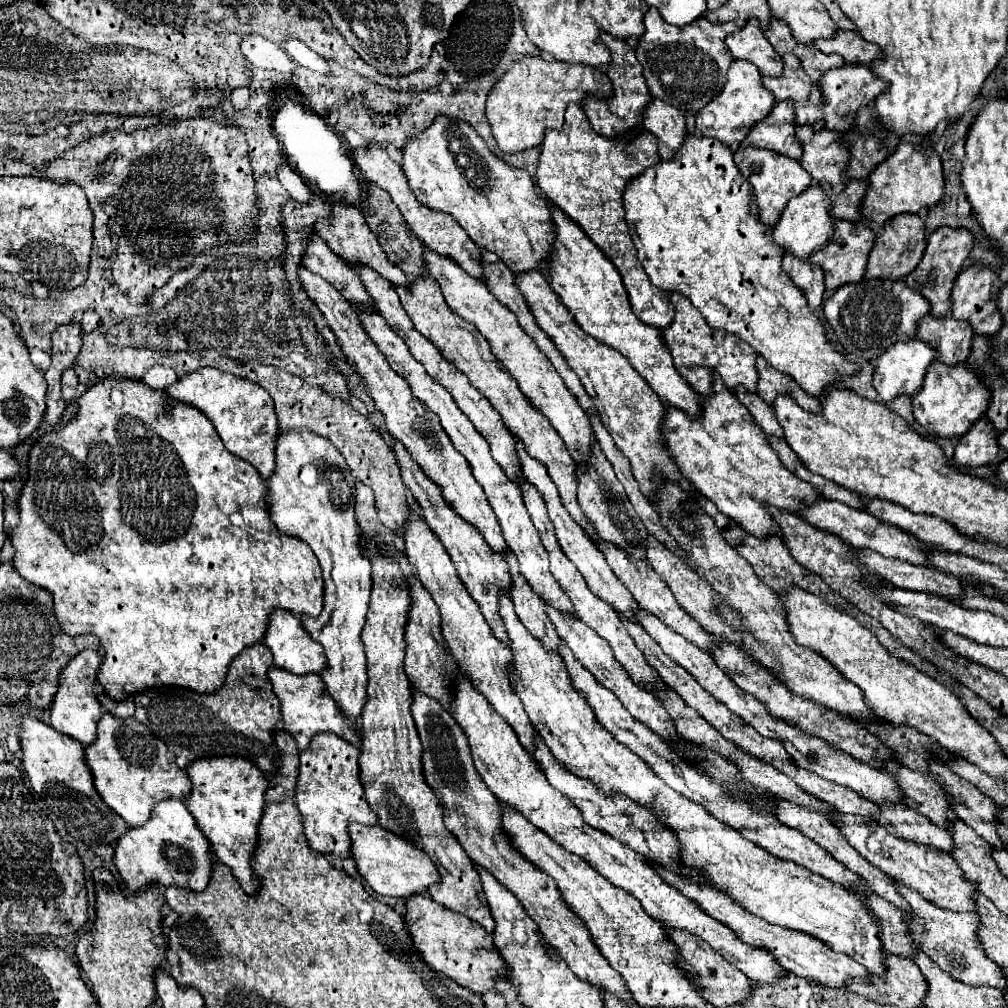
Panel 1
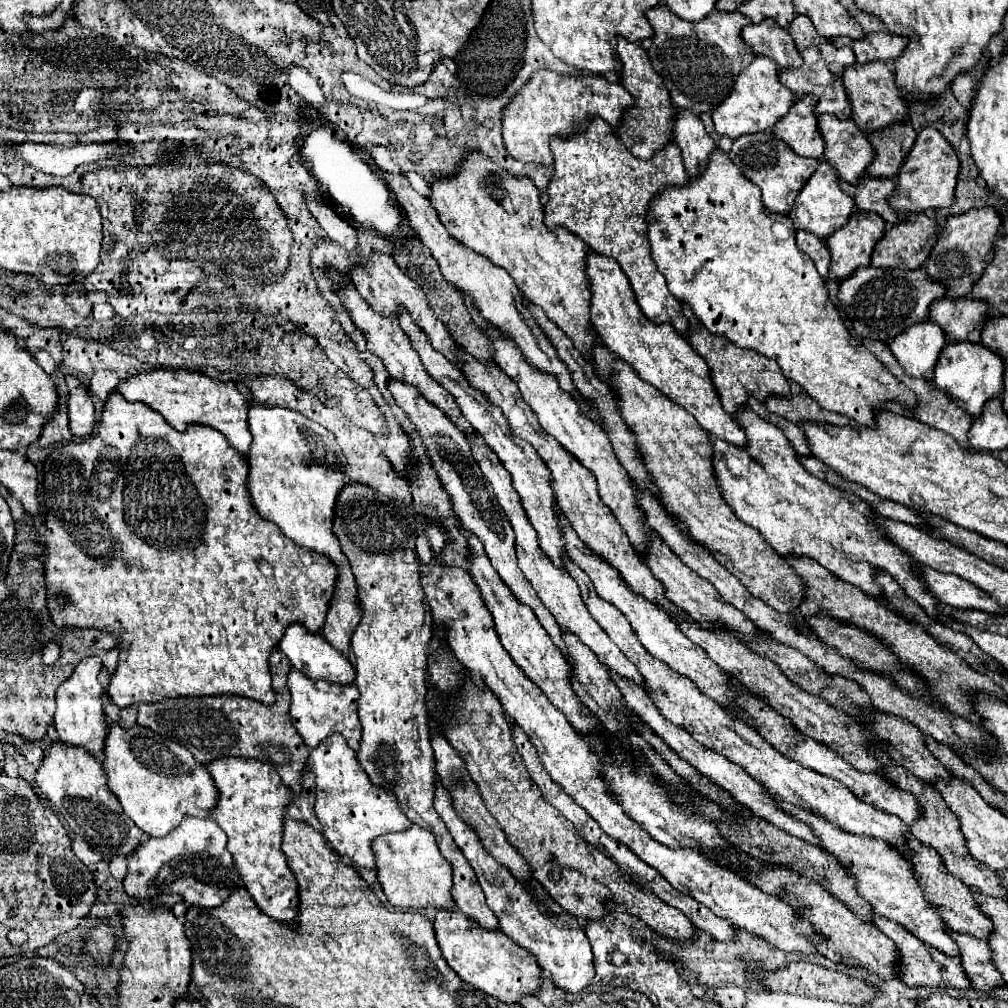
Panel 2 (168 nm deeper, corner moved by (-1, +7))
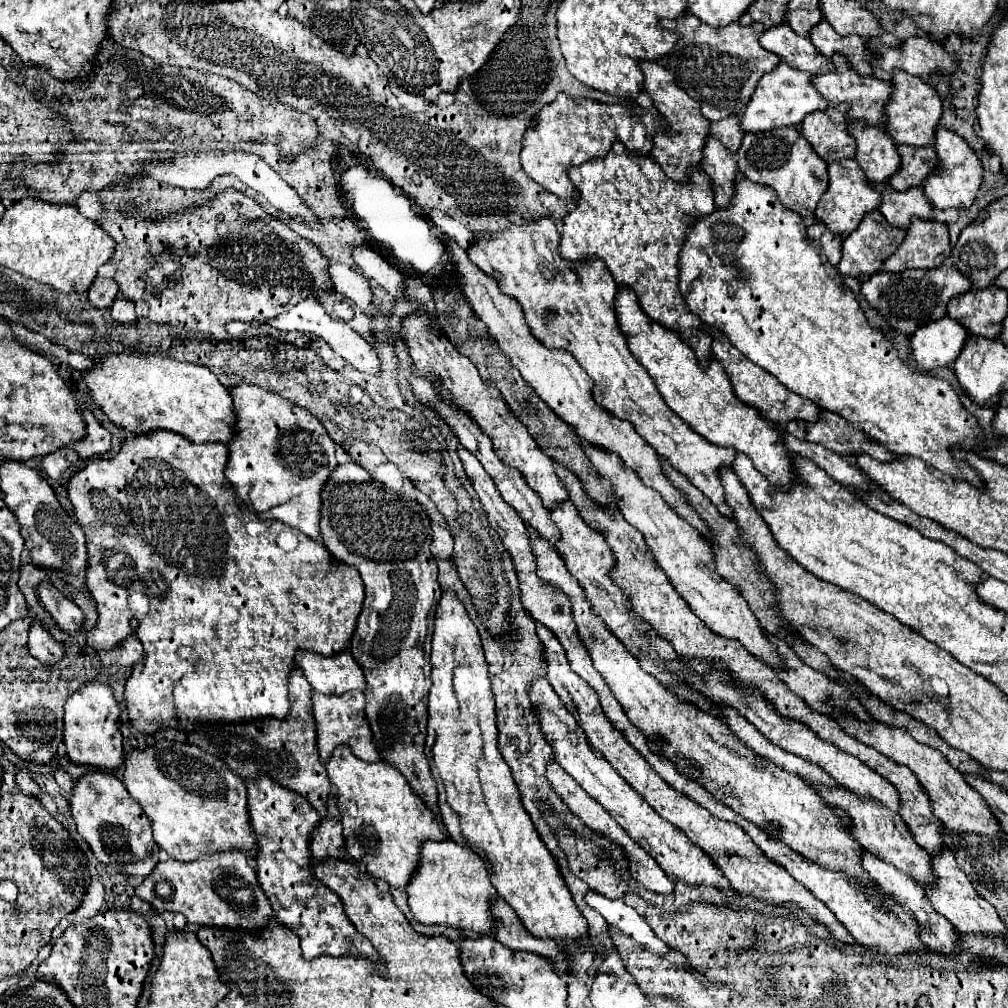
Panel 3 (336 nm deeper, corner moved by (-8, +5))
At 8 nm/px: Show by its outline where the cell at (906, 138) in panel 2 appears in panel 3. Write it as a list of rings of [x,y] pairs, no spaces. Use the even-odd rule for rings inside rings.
[[[896,146],[902,158],[900,170],[892,174],[888,184],[894,190],[908,190],[908,186],[920,186],[924,178],[938,166],[938,158],[932,146]]]

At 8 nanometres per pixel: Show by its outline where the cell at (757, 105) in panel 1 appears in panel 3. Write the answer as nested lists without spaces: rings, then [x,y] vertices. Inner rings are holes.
[[[780,62],[774,70],[766,72],[750,102],[746,104],[742,116],[738,116],[740,120],[740,128],[742,132],[766,132],[772,128],[780,128],[780,126],[796,126],[802,122],[802,118],[814,110],[822,110],[828,104],[824,102],[824,98],[820,98],[820,94],[816,94],[814,86],[812,86],[812,74],[808,72],[800,72],[796,68],[790,68],[788,64]]]

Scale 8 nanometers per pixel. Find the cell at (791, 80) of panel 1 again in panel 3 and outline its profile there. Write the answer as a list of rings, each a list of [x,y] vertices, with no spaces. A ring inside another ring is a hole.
[[[834,54],[830,58],[830,62],[834,64],[834,72],[830,74],[820,74],[814,76],[812,84],[814,88],[822,94],[822,98],[828,102],[828,106],[838,106],[838,104],[848,104],[848,112],[846,118],[850,120],[864,120],[866,124],[880,124],[884,122],[884,114],[882,114],[882,106],[888,100],[890,94],[890,84],[884,80],[878,80],[874,76],[858,76],[850,64],[846,64],[846,58],[840,54]]]

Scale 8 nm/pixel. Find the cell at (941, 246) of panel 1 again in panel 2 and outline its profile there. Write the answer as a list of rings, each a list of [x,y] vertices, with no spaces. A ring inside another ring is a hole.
[[[993,206],[987,208],[973,208],[961,216],[947,218],[937,244],[931,250],[931,256],[925,264],[929,278],[939,280],[947,286],[947,298],[961,298],[967,296],[973,284],[983,274],[985,266],[993,260],[993,242],[1001,226],[1001,216]]]

